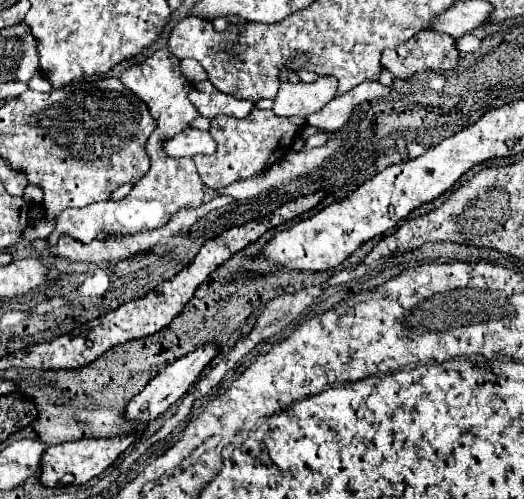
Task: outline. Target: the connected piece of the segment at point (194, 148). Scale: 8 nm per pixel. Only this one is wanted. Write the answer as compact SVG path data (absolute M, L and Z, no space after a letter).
M185 129L181 135L173 137L165 143L165 153L171 157L195 157L195 155L211 155L217 149L217 143L207 131Z

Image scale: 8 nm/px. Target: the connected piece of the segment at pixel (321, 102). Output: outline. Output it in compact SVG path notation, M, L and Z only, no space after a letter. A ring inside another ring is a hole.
M319 77L315 83L281 83L273 111L281 117L309 117L323 109L337 93L337 79Z

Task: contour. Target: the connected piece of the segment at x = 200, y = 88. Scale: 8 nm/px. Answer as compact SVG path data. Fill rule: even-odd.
M209 81L197 83L189 93L189 101L197 105L197 111L201 113L201 117L207 117L207 119L213 119L217 115L231 115L231 117L245 119L255 109L253 101L245 101L245 99L237 99L233 95L221 93Z

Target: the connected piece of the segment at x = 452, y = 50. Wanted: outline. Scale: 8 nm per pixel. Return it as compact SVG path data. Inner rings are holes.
M421 31L397 49L387 49L381 57L381 65L393 73L393 77L409 81L415 73L425 73L425 71L441 71L447 73L455 69L461 61L461 55L457 51L457 41L445 33L439 31Z

